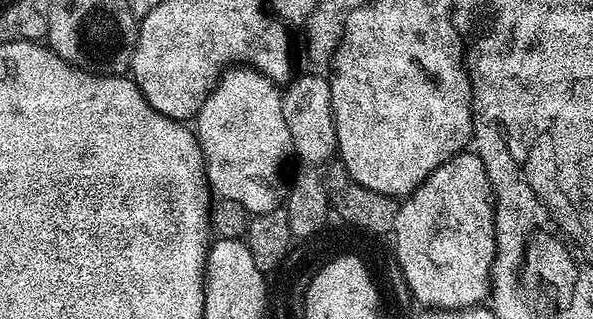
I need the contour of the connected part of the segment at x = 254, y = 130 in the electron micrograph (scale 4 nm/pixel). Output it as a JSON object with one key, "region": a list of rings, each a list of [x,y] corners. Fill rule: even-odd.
{"region":[[[246,65],[227,68],[198,111],[194,131],[206,165],[206,179],[219,197],[238,201],[251,215],[277,210],[284,197],[284,167],[293,152],[293,139],[284,120],[279,88],[260,72]]]}

